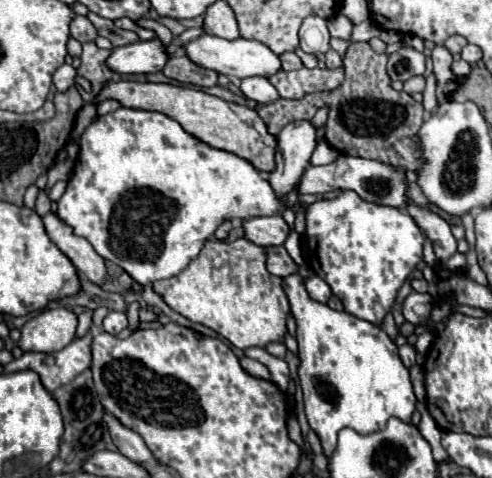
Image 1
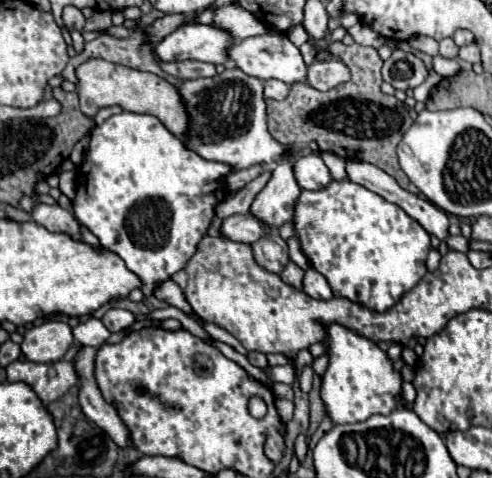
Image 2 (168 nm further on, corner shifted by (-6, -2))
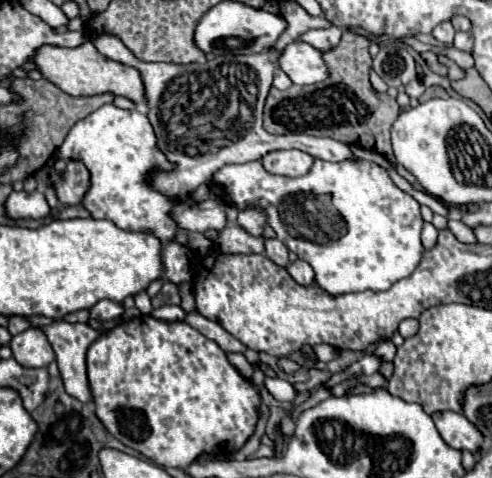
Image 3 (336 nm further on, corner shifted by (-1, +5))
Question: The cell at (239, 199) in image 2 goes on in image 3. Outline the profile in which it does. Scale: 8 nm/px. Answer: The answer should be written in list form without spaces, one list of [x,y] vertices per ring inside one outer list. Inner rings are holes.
[[[276,150],[262,158],[262,166],[270,174],[280,174],[280,176],[290,176],[290,178],[306,176],[312,164],[314,164],[314,158],[300,150]]]

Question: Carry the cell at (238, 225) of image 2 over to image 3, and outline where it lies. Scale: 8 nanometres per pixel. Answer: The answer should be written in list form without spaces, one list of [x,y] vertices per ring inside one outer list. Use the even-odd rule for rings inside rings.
[[[204,200],[196,206],[186,206],[182,202],[176,202],[172,216],[180,224],[180,228],[202,234],[206,230],[220,232],[222,228],[228,226],[228,218],[226,212],[222,210],[222,202],[216,200]]]

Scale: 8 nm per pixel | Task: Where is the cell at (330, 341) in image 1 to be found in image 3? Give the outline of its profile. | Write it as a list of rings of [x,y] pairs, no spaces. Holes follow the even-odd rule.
[[[272,238],[272,240],[266,240],[266,256],[274,262],[274,264],[278,264],[278,266],[282,266],[282,268],[286,268],[288,266],[288,248],[280,242],[280,240],[276,240],[276,238]]]

